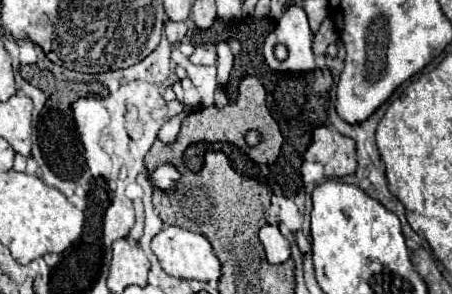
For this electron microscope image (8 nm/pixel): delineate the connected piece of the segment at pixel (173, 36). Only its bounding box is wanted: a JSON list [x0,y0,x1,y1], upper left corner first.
[165,22,187,44]

